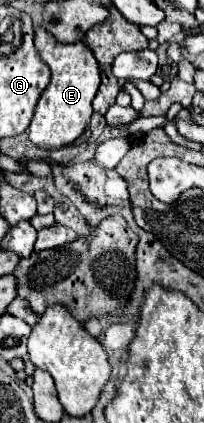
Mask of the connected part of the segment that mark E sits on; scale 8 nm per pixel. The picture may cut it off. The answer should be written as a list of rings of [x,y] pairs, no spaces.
[[[36,28],[34,44],[40,58],[48,64],[52,72],[52,80],[36,104],[36,112],[28,128],[28,136],[30,136],[30,142],[38,148],[58,150],[58,148],[70,146],[90,124],[90,116],[94,112],[92,100],[100,86],[98,62],[92,56],[92,52],[84,46],[84,42],[60,44],[54,40],[50,32],[42,28]]]

